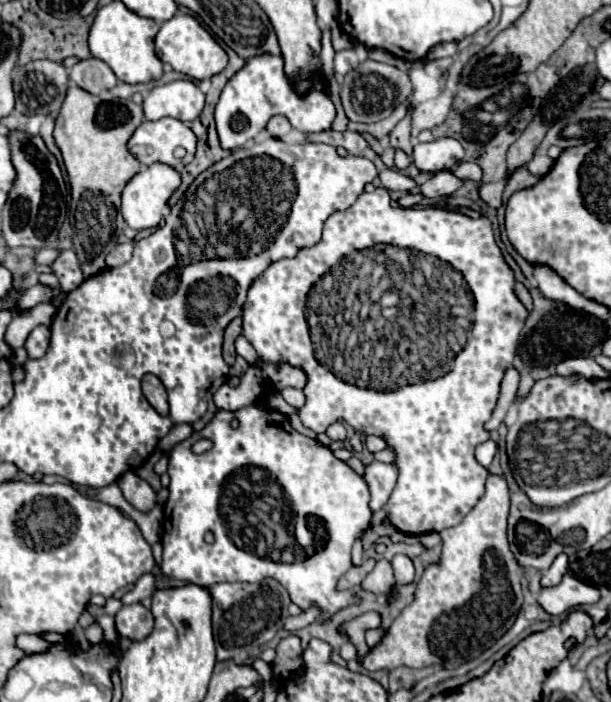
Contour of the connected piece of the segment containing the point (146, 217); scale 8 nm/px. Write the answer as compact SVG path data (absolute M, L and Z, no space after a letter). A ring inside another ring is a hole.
M156 162L148 168L140 170L138 174L134 174L122 190L122 208L120 208L120 212L126 220L126 224L134 230L156 226L162 220L162 210L164 210L166 202L170 200L170 196L174 194L174 190L180 184L182 184L182 178L176 172L176 168L172 168L168 164L160 164L160 162Z

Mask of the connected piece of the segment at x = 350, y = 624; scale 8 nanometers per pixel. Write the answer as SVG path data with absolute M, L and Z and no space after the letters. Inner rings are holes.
M376 612L362 614L362 616L358 616L354 620L348 620L340 626L340 632L344 632L352 640L352 644L356 646L356 650L358 650L356 660L358 662L362 662L362 658L368 654L368 644L364 642L364 632L368 628L376 628L376 626L380 626L380 616Z

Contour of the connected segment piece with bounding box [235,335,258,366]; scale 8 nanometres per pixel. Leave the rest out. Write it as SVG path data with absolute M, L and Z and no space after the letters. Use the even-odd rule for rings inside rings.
M243 335L236 339L235 348L237 354L240 354L246 362L250 362L250 366L257 361L258 355L256 350L254 350L254 346Z

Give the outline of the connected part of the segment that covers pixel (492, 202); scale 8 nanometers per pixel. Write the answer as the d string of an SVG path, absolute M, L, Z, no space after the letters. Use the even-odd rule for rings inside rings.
M504 180L498 184L492 184L492 188L478 188L478 196L492 208L498 208L502 204L502 188Z

